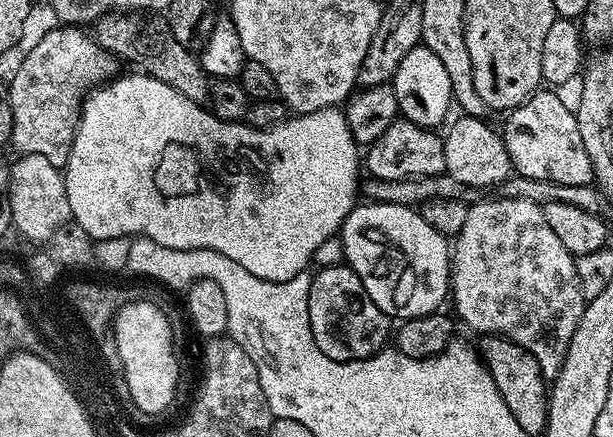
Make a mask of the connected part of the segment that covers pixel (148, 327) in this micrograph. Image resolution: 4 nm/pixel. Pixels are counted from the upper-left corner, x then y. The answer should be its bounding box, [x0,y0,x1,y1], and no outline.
[114,298,180,417]

